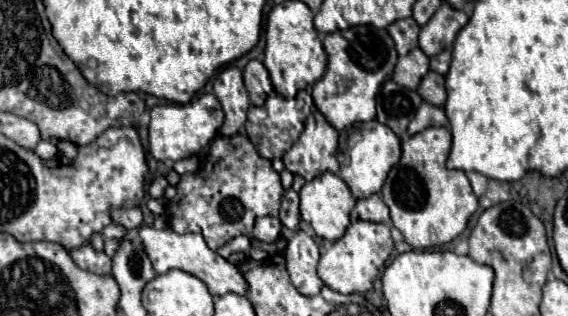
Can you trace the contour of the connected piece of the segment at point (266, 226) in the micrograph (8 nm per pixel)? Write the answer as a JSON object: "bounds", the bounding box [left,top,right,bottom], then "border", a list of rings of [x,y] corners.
{"bounds":[252,216,284,242],"border":[[[266,216],[266,218],[258,218],[256,220],[252,236],[262,240],[262,242],[276,242],[278,236],[282,234],[282,230],[284,230],[284,226],[282,226],[282,222],[278,218]]]}

